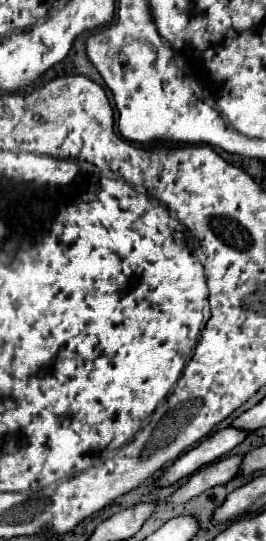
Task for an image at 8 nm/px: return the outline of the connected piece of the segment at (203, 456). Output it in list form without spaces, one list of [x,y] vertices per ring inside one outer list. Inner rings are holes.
[[[225,427],[219,429],[217,433],[213,433],[211,437],[203,439],[197,447],[193,447],[191,451],[187,451],[185,455],[181,455],[157,481],[157,485],[173,485],[175,481],[179,481],[181,477],[187,477],[191,473],[195,473],[197,469],[201,469],[203,465],[209,465],[213,461],[217,461],[219,457],[223,457],[225,453],[229,453],[235,445],[239,445],[249,433],[245,429],[237,429],[237,427]]]

